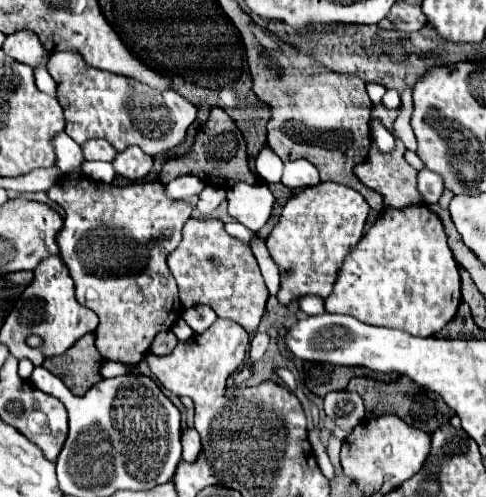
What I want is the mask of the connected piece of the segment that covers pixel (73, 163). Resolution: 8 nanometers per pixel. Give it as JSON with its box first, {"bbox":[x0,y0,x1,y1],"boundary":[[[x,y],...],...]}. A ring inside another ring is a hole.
{"bbox":[53,132,85,174],"boundary":[[[61,132],[53,138],[53,146],[55,146],[55,152],[57,152],[57,168],[63,174],[69,174],[83,164],[85,158],[83,158],[81,146],[75,140],[71,140],[65,132]]]}

